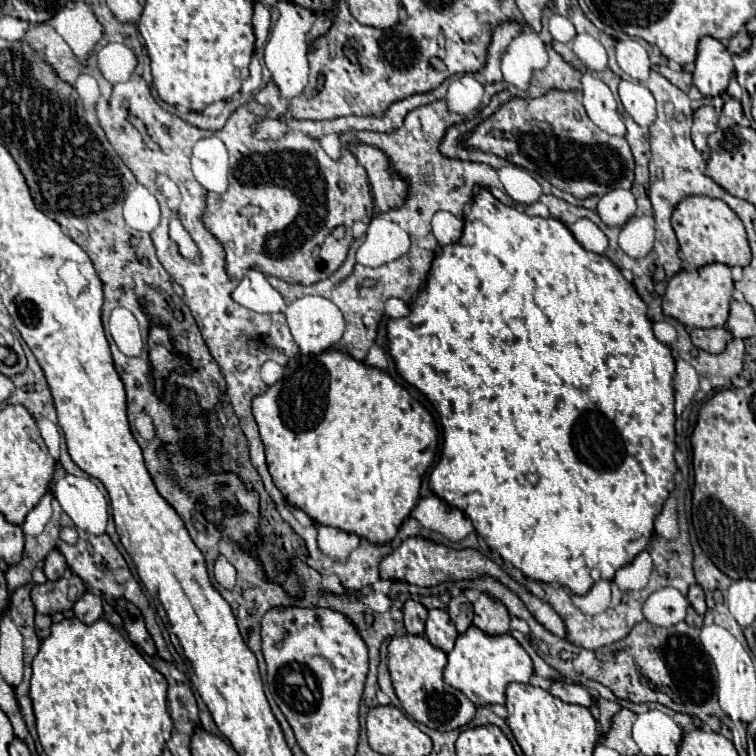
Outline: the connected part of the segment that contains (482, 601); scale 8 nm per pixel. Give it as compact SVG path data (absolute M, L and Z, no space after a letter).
M481 594L479 600L473 604L473 608L475 608L473 624L477 628L481 628L483 632L487 632L489 636L509 634L511 616L509 616L507 608L501 602L497 602L495 598L491 598L489 594Z

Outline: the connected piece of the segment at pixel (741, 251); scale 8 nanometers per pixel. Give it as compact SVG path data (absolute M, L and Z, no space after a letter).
M687 196L687 200L683 200L683 204L675 208L671 222L681 252L691 268L701 268L713 262L741 268L751 264L751 250L747 244L743 222L735 216L735 212L731 212L731 208L727 208L723 200L711 200L707 196Z

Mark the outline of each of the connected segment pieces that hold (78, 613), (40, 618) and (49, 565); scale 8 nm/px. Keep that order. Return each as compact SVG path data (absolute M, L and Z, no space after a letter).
M87 592L81 600L75 602L73 614L75 614L75 618L79 618L83 624L93 624L93 622L97 622L97 620L101 618L101 614L103 614L101 596Z
M37 614L35 616L35 630L41 640L45 640L49 636L49 628L51 628L51 618L45 614Z
M53 550L47 556L43 572L45 572L47 580L59 580L59 578L63 578L63 574L67 572L67 562L63 560L63 554L59 550Z

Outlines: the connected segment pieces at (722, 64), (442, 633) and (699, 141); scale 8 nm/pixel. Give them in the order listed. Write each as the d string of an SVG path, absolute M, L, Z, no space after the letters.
M711 36L701 38L693 70L693 86L703 96L719 96L725 92L731 78L733 78L733 56L719 40Z
M429 610L425 636L435 648L449 654L453 650L453 646L455 646L457 634L459 632L455 630L455 624L451 624L451 618L449 618L449 614L445 610Z
M701 106L701 108L695 112L693 118L695 118L693 130L691 130L693 144L695 144L695 148L697 148L699 152L709 152L707 136L717 130L717 114L715 114L715 108L713 108L713 106Z

